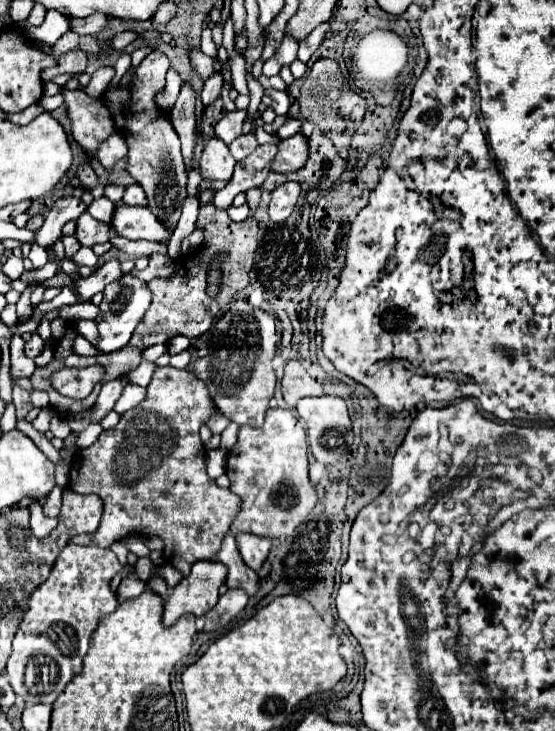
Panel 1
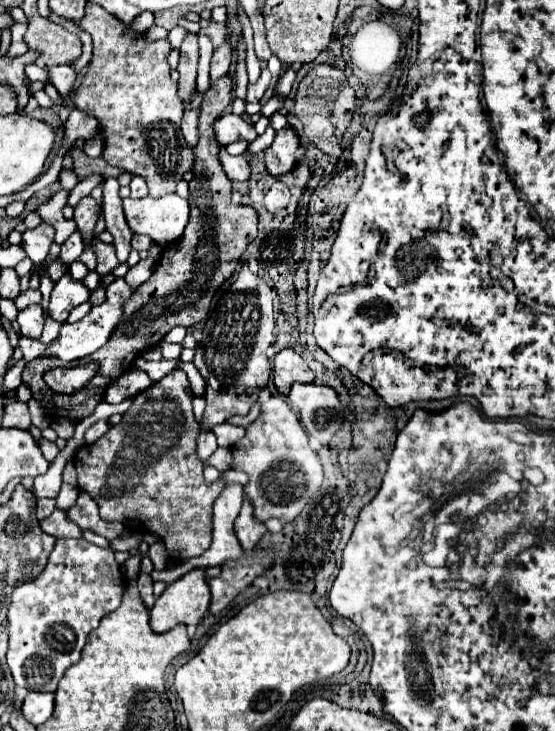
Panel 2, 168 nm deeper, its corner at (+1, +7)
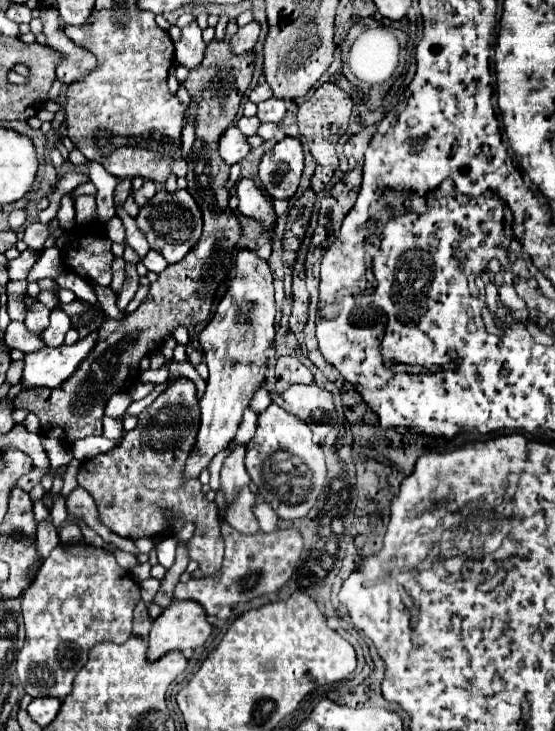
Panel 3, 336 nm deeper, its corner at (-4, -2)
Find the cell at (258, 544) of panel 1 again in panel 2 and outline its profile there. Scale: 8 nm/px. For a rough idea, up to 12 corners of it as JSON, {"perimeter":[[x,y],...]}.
{"perimeter":[[243,501],[235,521],[237,539],[249,553],[267,527],[253,519],[249,501]]}

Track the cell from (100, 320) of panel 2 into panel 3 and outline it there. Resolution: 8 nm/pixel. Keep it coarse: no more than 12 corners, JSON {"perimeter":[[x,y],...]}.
{"perimeter":[[94,332],[74,346],[24,356],[22,390],[56,388],[94,348]]}

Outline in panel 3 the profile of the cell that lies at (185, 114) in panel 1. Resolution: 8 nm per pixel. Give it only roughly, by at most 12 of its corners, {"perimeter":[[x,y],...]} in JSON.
{"perimeter":[[194,22],[174,42],[176,60],[194,68],[204,58],[202,30]]}

